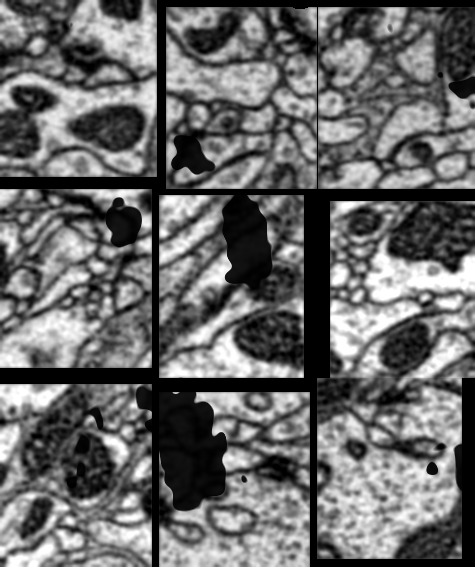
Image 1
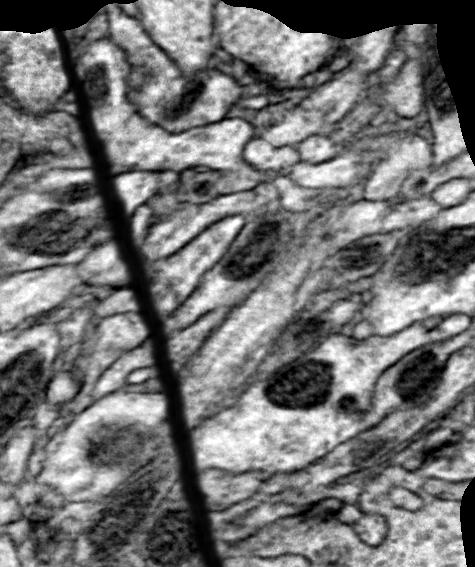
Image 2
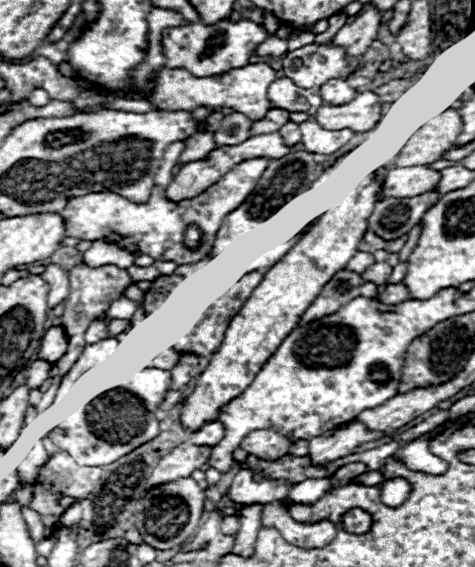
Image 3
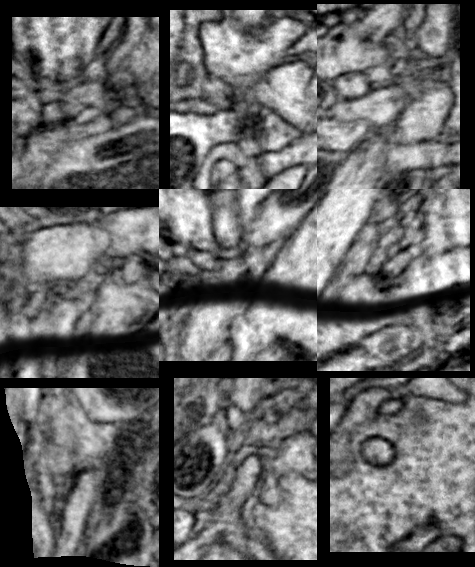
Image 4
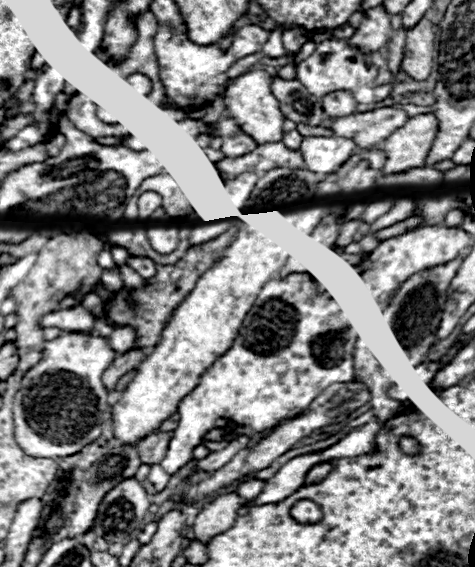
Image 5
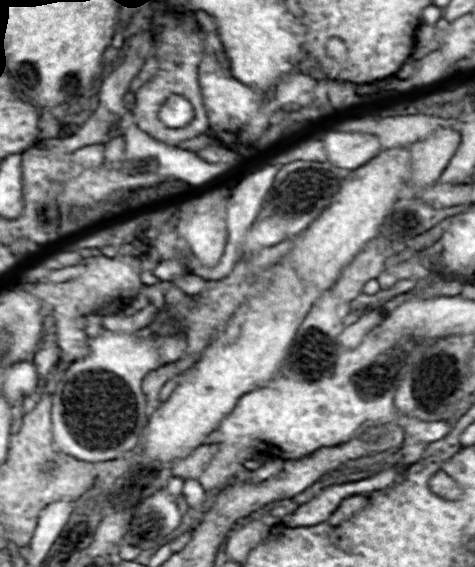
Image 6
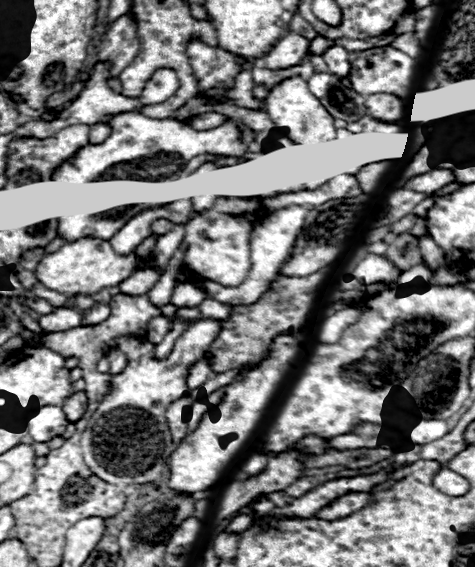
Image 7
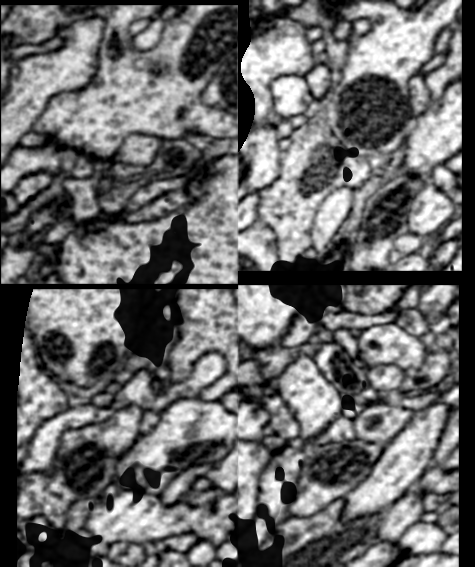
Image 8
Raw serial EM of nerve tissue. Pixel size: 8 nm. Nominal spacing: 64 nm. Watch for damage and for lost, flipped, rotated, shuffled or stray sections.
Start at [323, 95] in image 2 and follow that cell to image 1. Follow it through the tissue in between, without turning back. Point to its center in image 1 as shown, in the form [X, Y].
[350, 59]

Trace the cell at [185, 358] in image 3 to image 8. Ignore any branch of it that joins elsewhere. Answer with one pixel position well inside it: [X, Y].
[420, 96]

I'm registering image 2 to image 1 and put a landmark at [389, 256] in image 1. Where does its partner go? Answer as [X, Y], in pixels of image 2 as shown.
[385, 288]

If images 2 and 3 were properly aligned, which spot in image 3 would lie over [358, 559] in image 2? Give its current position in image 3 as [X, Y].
[380, 521]

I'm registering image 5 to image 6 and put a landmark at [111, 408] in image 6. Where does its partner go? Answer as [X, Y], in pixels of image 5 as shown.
[71, 405]

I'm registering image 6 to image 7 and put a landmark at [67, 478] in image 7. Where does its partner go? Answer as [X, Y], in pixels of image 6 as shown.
[40, 452]

